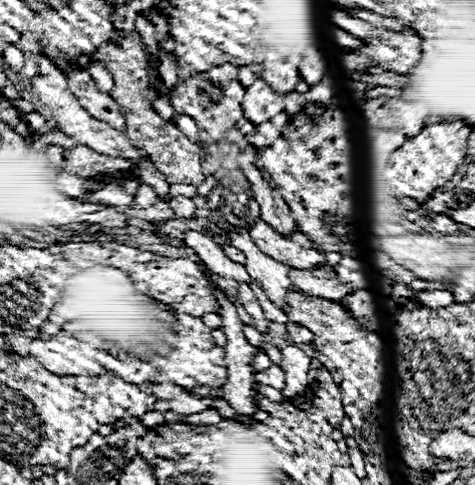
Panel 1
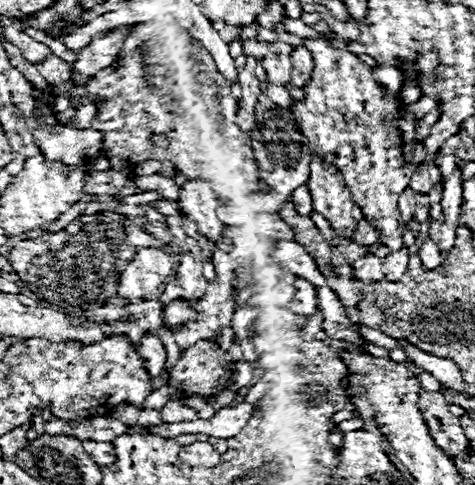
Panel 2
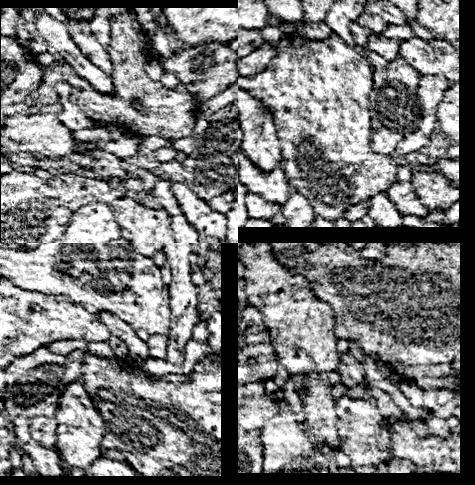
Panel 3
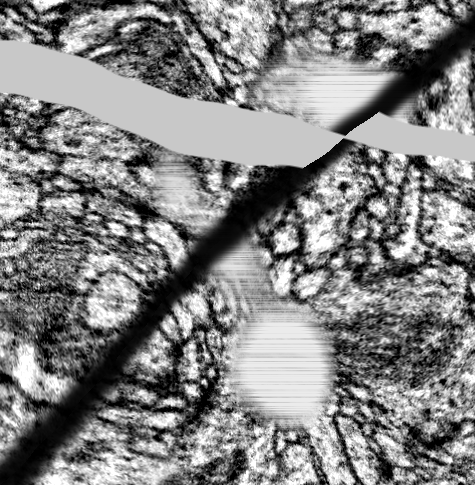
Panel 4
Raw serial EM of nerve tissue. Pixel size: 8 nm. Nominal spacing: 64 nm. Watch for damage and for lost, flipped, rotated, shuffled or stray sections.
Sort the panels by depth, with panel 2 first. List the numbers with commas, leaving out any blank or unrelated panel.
2, 4, 3, 1

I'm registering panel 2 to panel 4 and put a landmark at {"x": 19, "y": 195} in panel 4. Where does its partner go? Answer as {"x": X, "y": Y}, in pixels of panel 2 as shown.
{"x": 62, "y": 187}

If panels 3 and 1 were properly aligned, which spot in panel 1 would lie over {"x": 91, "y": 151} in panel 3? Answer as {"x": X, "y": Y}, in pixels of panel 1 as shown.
{"x": 95, "y": 214}

